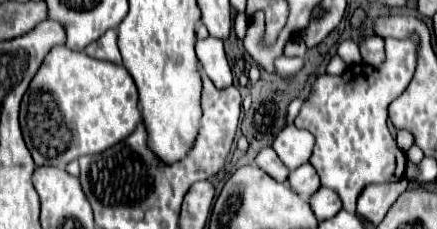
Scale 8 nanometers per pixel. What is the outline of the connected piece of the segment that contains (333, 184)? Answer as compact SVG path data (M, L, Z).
M409 35L407 39L385 39L385 59L381 65L373 67L373 65L357 63L357 65L349 65L343 75L329 75L329 73L317 75L315 81L311 83L309 97L303 101L301 111L295 117L295 127L309 129L315 137L315 147L309 163L315 167L321 185L335 189L335 193L343 201L343 209L349 213L355 213L357 197L367 185L399 181L405 173L407 157L397 147L395 139L389 133L387 107L409 85L409 79L415 73L417 53L419 53L419 39L415 39L415 35Z

